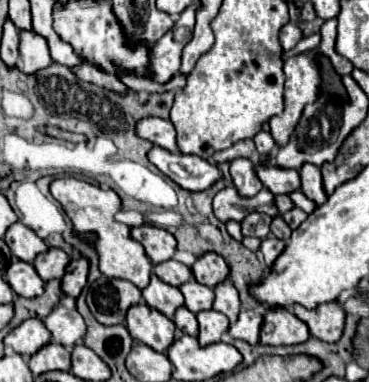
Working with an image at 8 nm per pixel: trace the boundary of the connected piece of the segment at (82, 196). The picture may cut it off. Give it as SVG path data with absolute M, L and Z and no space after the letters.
M56 179L52 181L52 195L58 199L68 213L68 217L74 223L74 229L78 233L96 233L96 251L100 255L100 271L106 277L114 279L126 279L134 283L138 289L144 289L150 283L152 263L144 251L144 247L138 241L132 241L130 227L116 221L116 213L120 207L120 197L112 189L100 189L96 185L90 185L86 181L76 179Z

